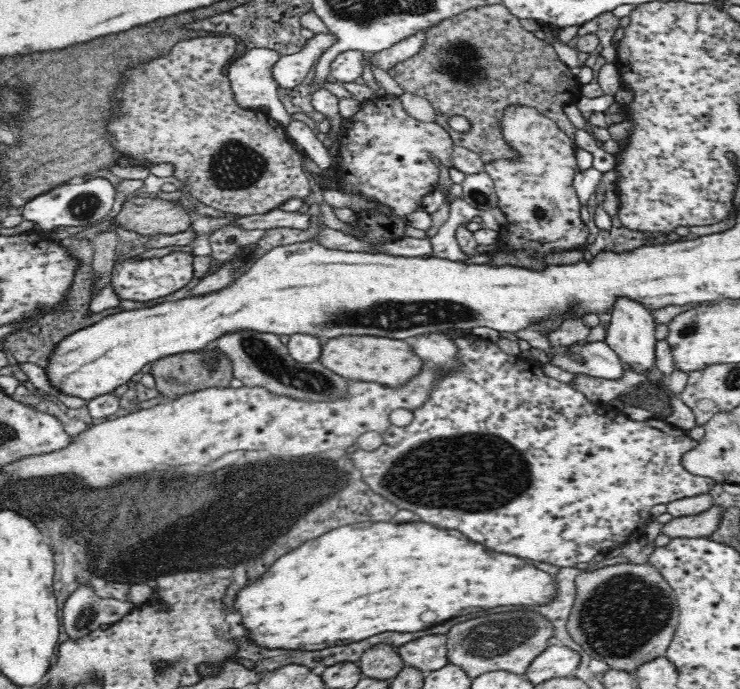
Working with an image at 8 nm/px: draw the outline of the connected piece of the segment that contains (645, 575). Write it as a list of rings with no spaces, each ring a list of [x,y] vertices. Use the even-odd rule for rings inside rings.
[[[649,562],[620,563],[578,574],[576,600],[567,622],[567,631],[592,658],[604,661],[612,669],[635,672],[636,668],[658,656],[665,656],[679,622],[679,610],[672,587]]]

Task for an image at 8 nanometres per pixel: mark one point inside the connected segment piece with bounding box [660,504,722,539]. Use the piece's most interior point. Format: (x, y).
(704, 524)

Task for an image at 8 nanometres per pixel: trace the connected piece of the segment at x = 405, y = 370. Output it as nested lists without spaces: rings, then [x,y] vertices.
[[[342,336],[321,344],[321,364],[349,380],[374,382],[390,388],[400,388],[423,372],[424,362],[410,347],[408,340],[378,336]]]

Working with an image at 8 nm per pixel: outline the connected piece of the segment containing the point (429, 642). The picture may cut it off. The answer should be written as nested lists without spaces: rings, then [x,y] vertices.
[[[442,634],[412,640],[404,646],[400,646],[398,652],[408,666],[414,666],[420,670],[438,670],[448,664],[446,636],[442,636]]]

